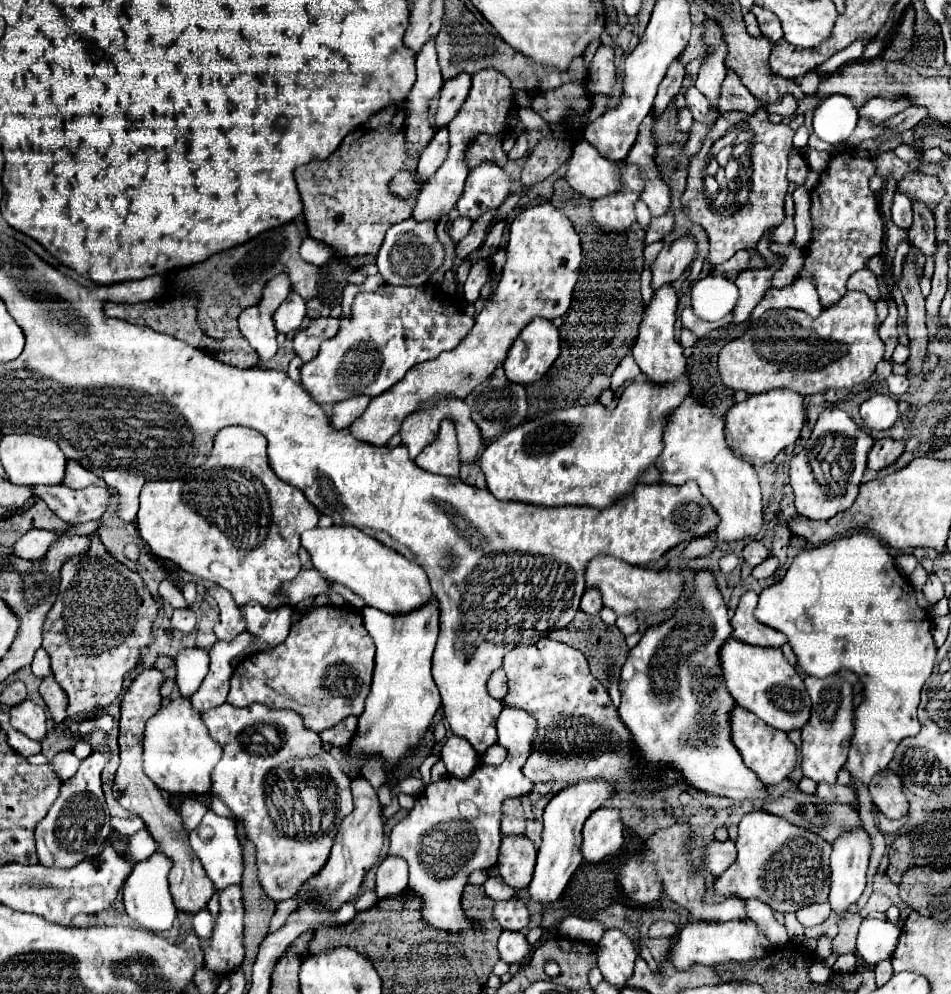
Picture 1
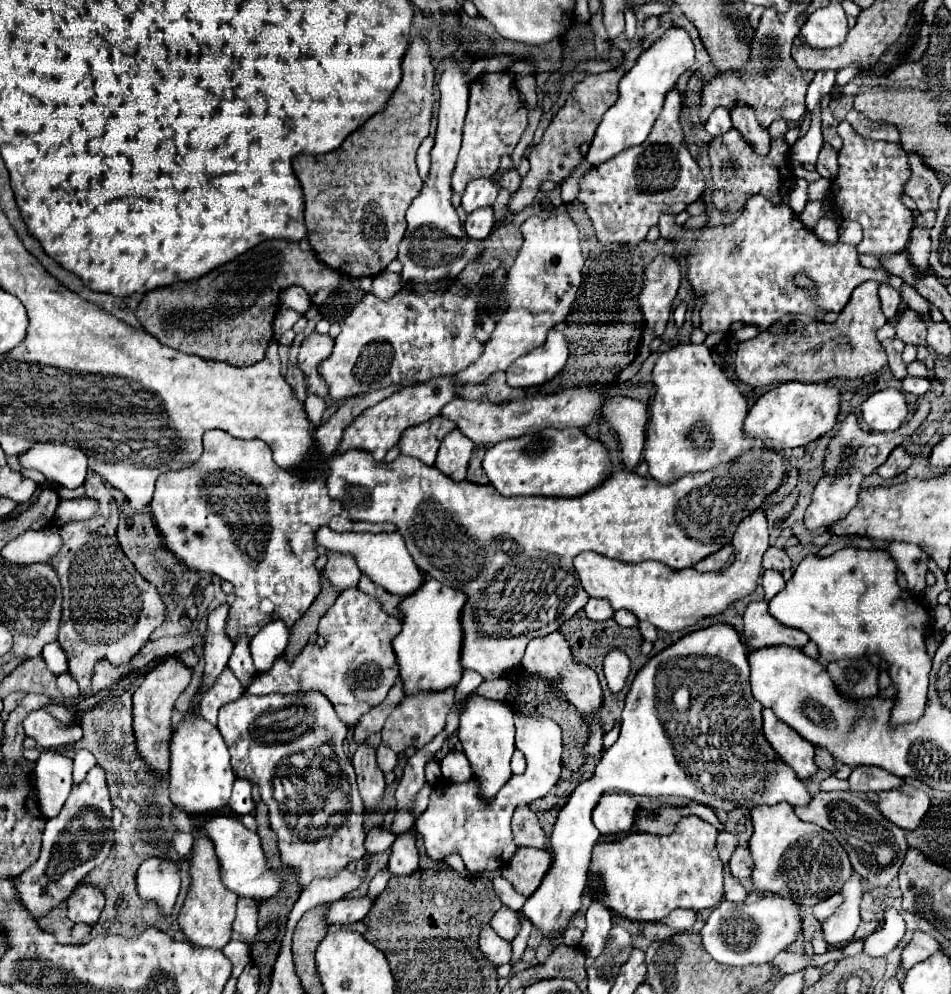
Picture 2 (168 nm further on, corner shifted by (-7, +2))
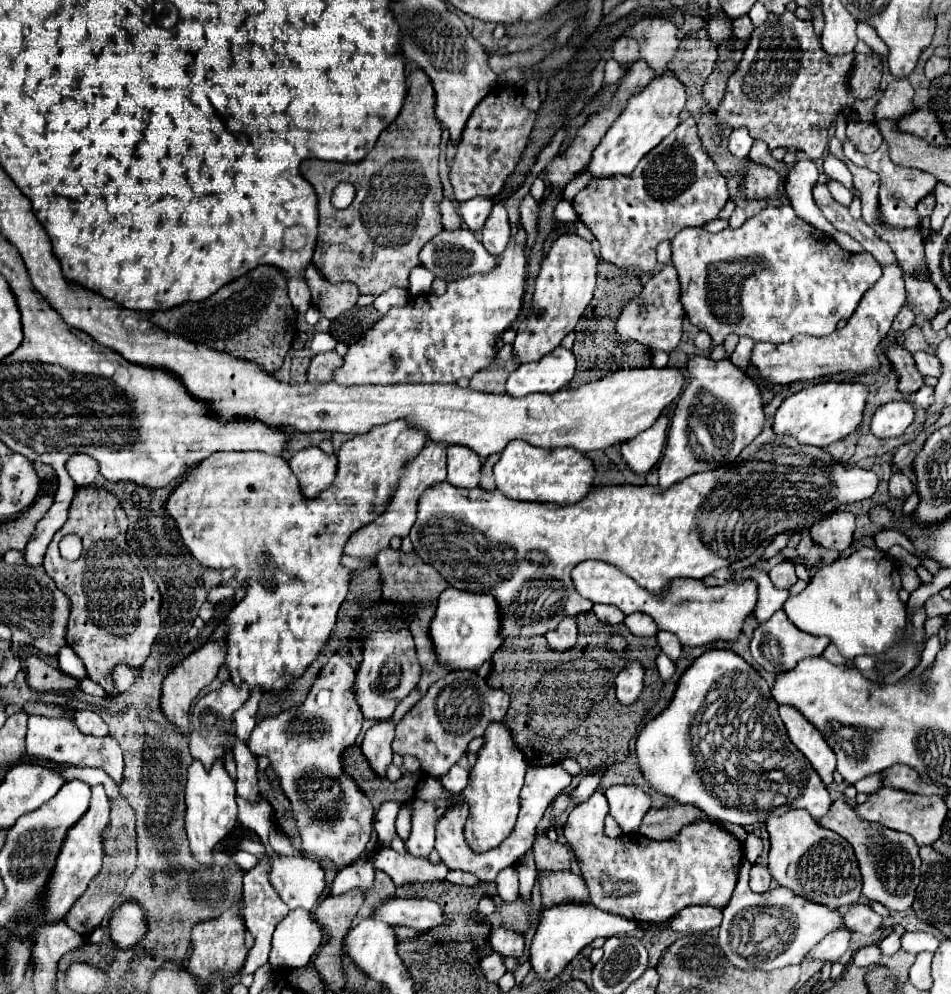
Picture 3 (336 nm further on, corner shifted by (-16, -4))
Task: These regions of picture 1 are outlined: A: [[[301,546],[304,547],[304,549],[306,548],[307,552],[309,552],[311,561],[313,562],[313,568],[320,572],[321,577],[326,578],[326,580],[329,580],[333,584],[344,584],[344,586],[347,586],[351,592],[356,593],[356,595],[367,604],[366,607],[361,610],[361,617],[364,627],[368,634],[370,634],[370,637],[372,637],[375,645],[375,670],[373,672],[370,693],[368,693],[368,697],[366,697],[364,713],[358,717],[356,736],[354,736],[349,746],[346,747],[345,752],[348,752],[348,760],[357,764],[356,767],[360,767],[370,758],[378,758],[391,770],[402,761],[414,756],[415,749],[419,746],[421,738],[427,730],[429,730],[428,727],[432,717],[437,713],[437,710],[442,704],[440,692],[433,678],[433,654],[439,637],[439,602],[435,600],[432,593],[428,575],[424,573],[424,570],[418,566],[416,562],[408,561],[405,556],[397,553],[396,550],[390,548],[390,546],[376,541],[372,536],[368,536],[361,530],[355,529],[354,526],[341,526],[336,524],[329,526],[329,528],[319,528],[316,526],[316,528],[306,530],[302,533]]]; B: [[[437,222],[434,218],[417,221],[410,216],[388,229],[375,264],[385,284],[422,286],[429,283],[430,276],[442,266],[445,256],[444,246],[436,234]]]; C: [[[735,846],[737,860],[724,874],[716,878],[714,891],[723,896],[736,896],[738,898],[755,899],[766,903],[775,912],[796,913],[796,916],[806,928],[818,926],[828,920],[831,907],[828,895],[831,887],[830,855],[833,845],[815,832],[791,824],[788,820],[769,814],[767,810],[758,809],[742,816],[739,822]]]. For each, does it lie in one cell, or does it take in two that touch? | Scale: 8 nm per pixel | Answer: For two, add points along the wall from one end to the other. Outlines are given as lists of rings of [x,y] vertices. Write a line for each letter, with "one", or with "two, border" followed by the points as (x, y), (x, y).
A: two, border (433, 597), (424, 604), (405, 613), (387, 613), (367, 605)
B: one
C: two, border (827, 901), (814, 902), (794, 912)

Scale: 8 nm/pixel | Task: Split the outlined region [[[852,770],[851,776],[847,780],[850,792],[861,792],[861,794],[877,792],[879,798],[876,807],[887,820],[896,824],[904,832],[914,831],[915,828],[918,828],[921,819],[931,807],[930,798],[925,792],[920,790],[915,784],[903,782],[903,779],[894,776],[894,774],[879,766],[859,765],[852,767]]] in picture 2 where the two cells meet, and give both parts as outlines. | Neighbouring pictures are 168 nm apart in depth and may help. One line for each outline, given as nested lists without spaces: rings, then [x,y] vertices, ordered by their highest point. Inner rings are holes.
[[[859,765],[852,767],[849,783],[850,792],[865,794],[866,792],[881,792],[899,787],[903,779],[894,776],[888,770],[879,766]]]
[[[903,782],[899,787],[878,792],[878,795],[878,810],[904,832],[918,828],[921,819],[931,807],[928,795],[910,782]]]

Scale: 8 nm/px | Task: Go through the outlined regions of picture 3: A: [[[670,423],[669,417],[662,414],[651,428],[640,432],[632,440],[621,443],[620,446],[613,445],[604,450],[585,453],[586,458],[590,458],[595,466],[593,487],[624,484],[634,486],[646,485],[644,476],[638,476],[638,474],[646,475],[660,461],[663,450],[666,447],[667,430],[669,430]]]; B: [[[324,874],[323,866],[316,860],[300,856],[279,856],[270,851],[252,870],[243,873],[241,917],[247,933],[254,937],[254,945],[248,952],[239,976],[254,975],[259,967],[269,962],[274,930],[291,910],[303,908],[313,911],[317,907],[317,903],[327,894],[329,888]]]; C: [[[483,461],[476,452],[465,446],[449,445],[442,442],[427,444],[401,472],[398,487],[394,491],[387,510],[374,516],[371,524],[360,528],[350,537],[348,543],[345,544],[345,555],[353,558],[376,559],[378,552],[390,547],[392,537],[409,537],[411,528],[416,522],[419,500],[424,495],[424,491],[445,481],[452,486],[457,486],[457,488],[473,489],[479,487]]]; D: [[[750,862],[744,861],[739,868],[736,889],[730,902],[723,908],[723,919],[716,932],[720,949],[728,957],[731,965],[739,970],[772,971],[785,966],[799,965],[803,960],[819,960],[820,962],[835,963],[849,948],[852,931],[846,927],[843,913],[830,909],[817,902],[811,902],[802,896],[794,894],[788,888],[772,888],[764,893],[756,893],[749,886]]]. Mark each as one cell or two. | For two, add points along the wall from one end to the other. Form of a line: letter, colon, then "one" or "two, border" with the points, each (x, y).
A: two, border (619, 446), (618, 450), (623, 460), (637, 474)
B: two, border (263, 859), (268, 858), (270, 860), (268, 876), (271, 885), (278, 897), (290, 910)
C: two, border (449, 445), (444, 450), (447, 480)
D: two, border (845, 927), (834, 929), (827, 933), (804, 955), (804, 959)

